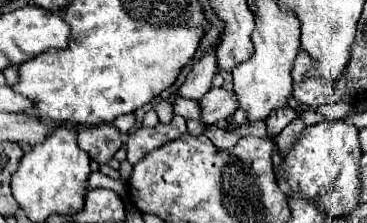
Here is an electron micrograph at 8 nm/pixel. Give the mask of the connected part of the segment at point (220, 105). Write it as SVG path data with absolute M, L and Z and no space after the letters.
M212 88L200 100L200 108L202 108L202 122L216 124L218 120L232 116L238 110L238 98L234 92L228 92L224 88Z

